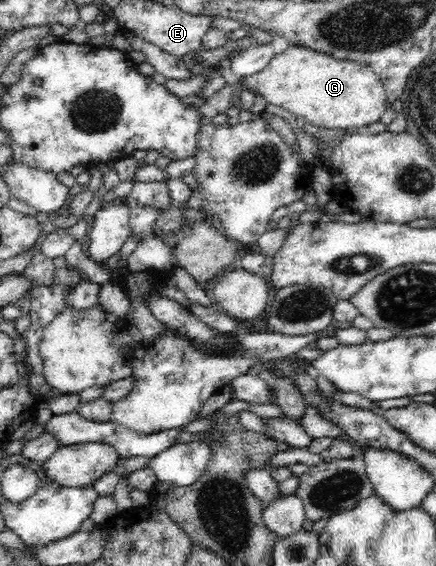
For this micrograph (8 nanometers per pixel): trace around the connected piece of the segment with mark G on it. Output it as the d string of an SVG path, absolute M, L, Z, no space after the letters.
M302 44L288 46L282 54L275 55L260 72L241 77L232 85L226 84L207 97L205 103L196 108L202 118L212 118L229 109L232 94L237 88L253 91L263 96L268 106L322 128L362 129L378 122L387 108L385 86L372 68L348 60L337 60L309 50Z

